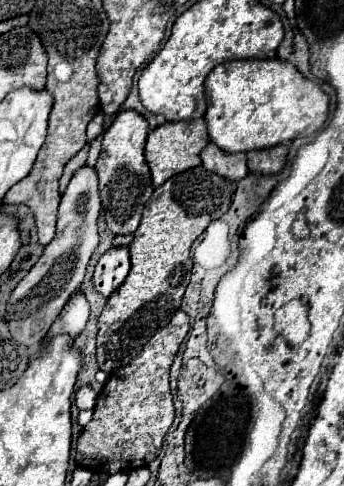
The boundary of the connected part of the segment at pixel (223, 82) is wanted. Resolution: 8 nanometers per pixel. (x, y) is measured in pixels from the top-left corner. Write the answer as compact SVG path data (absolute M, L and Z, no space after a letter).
M246 58L246 60L230 60L218 64L204 82L208 90L208 136L220 146L224 152L248 152L256 148L270 148L276 144L290 142L298 136L310 136L320 130L328 118L328 96L322 88L304 78L300 70L292 62L284 62L278 58Z

